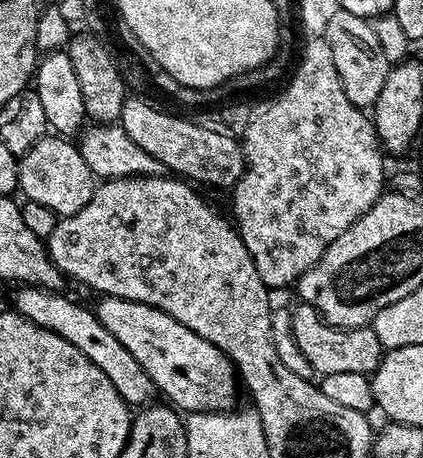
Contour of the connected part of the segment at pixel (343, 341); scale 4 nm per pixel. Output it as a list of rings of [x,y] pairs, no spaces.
[[[297,302],[292,311],[292,339],[300,355],[316,370],[317,376],[326,373],[362,373],[371,376],[384,358],[385,348],[380,346],[378,337],[371,326],[331,327],[309,303]]]

